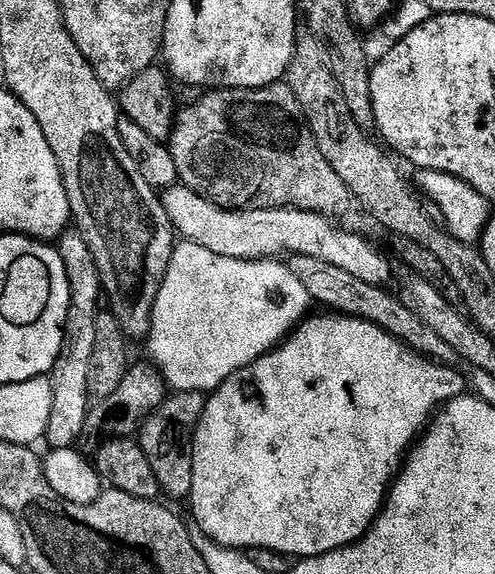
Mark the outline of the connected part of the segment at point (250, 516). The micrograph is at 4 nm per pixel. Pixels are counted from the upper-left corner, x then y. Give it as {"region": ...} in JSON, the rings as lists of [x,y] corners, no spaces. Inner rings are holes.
{"region":[[[305,320],[274,350],[260,360],[255,360],[247,368],[234,372],[220,388],[216,388],[206,397],[207,405],[204,406],[200,416],[198,413],[197,423],[189,440],[191,510],[195,514],[200,530],[218,547],[228,550],[264,548],[265,551],[276,552],[279,556],[306,558],[329,554],[333,550],[344,548],[346,544],[354,544],[374,523],[375,517],[385,502],[386,488],[393,478],[391,468],[400,467],[402,456],[432,415],[431,407],[434,406],[435,400],[448,399],[446,382],[435,372],[427,376],[426,370],[422,368],[422,364],[425,363],[422,355],[407,350],[404,351],[404,356],[367,356],[365,345],[343,344],[343,335],[347,332],[345,325]]]}

